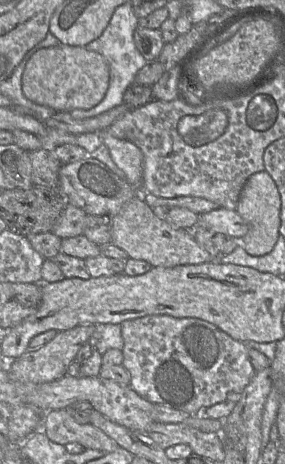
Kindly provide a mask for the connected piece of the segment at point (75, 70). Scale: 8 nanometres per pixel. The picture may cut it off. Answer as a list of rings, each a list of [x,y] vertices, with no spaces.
[[[59,44],[36,51],[22,74],[22,91],[30,101],[55,112],[88,110],[99,104],[109,86],[110,68],[99,53],[82,46]]]

